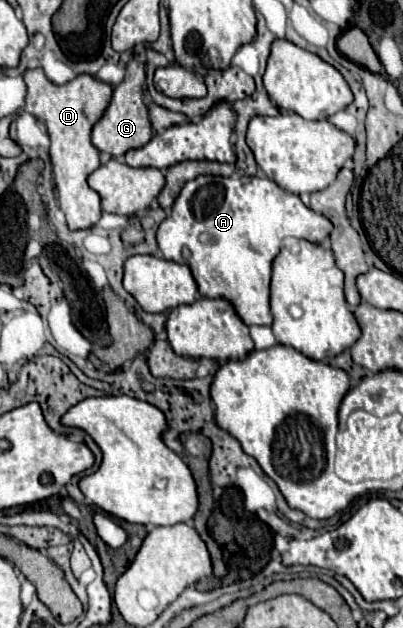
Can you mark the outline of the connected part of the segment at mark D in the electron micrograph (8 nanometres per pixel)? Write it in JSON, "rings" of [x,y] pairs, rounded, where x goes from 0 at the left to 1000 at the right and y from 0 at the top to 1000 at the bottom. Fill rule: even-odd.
{"rings":[[[102,107],[67,110],[62,119],[67,135],[67,161],[57,177],[102,189],[117,202],[127,221],[127,260],[132,260],[132,285],[141,298],[141,320],[151,336],[166,346],[176,365],[221,365],[251,346],[251,323],[246,311],[216,295],[216,279],[246,266],[246,237],[226,228],[226,202],[256,183],[280,139],[270,132],[246,129],[231,119],[191,119],[166,135],[136,135],[117,126]]]}

